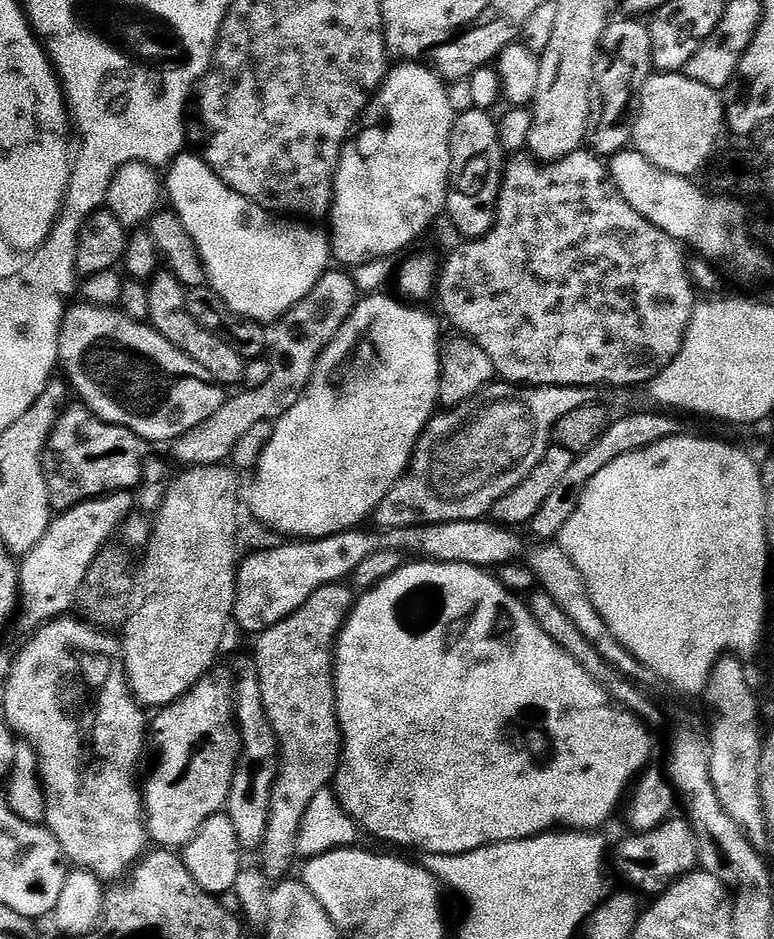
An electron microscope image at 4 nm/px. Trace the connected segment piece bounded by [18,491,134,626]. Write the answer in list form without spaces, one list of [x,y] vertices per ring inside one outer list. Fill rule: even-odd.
[[[131,491],[112,492],[98,500],[63,509],[42,534],[42,542],[19,561],[20,602],[19,611],[31,626],[43,626],[49,620],[69,615],[77,607],[80,587],[94,562],[94,558],[117,535],[127,516],[133,515]]]

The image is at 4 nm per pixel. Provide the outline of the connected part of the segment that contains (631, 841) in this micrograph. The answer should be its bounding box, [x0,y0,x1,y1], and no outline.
[616,818,698,898]

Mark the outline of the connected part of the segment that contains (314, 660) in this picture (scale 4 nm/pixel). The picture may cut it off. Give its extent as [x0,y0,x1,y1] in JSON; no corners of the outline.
[254,583,354,882]

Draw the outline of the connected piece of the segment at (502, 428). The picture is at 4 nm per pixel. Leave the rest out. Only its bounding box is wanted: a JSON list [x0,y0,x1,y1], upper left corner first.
[374,382,597,530]

